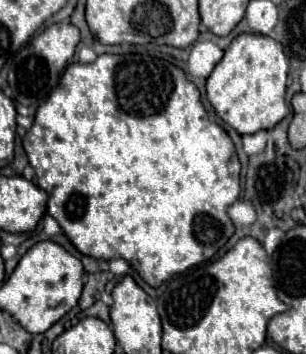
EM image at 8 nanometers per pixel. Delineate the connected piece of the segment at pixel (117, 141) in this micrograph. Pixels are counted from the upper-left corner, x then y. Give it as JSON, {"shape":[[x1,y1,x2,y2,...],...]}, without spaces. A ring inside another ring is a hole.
{"shape":[[98,55,94,63,70,63,54,93,48,97,46,103,38,107,34,125,24,135,24,151,28,155,29,164,36,171,36,185,48,193,48,213,60,223,72,245,82,255,90,255,96,259,126,259,150,287,158,287,172,275,212,259,234,233,234,225,226,213,240,195,240,161,236,157,234,143,218,123,210,121,196,85,188,81,186,73,180,67,168,61,156,57,152,61,140,55]]}

